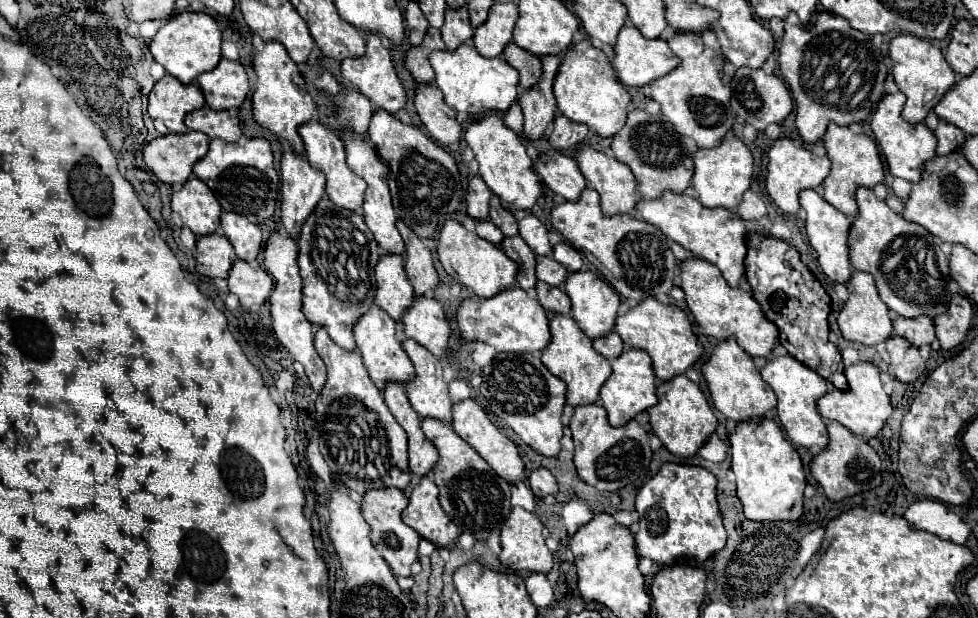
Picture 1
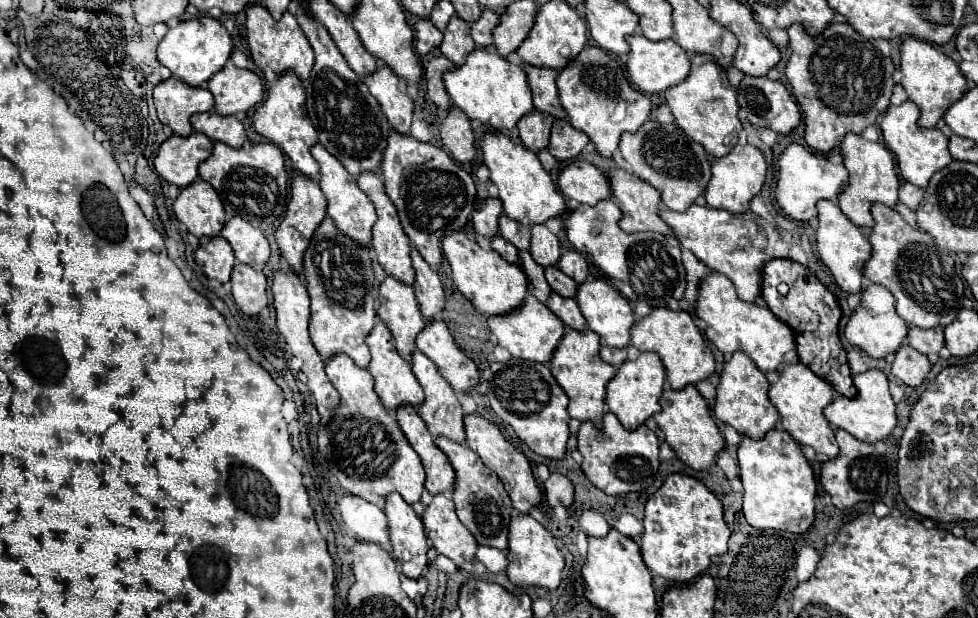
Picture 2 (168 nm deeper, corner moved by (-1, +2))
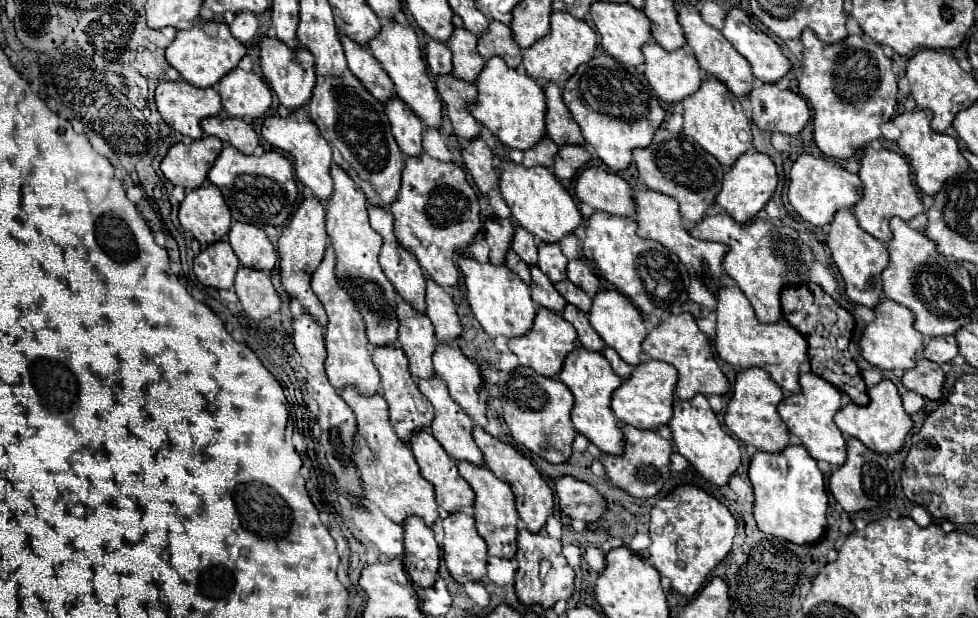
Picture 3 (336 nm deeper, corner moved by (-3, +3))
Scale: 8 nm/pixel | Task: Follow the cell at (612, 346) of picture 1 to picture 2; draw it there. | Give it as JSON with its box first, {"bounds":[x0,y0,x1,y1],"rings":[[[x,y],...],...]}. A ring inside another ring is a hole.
{"bounds":[601,348,627,368],"rings":[[[601,348],[601,358],[607,360],[611,366],[619,368],[619,366],[627,360],[627,350],[619,350],[619,348]]]}

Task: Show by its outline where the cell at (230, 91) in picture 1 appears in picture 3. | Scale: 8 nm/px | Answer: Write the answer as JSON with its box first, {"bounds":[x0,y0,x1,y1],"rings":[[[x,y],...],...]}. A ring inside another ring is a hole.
{"bounds":[219,69,273,117],"rings":[[[233,69],[219,81],[219,95],[229,117],[263,117],[273,101],[263,77],[241,69]]]}

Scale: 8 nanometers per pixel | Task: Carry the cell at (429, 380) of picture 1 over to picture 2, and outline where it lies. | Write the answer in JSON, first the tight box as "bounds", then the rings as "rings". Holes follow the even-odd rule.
{"bounds":[413,352,465,444],"rings":[[[421,352],[413,354],[413,374],[419,380],[419,384],[423,386],[425,392],[425,402],[417,408],[419,416],[425,420],[429,432],[433,434],[433,438],[449,438],[457,444],[465,442],[465,428],[463,428],[463,412],[461,412],[461,404],[453,392],[453,388],[445,382],[445,378],[439,374],[439,370],[435,368],[435,364]]]}

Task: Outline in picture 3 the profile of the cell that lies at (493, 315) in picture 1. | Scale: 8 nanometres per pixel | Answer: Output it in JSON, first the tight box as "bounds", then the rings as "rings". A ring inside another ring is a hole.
{"bounds":[507,307,579,377],"rings":[[[539,307],[537,315],[535,315],[535,321],[533,321],[533,327],[529,329],[529,333],[525,333],[521,337],[507,339],[507,345],[519,357],[521,365],[537,369],[537,373],[541,373],[541,375],[555,377],[561,371],[567,353],[573,351],[579,345],[579,341],[577,341],[577,333],[575,333],[575,329],[573,329],[571,323],[567,323],[555,311]]]}

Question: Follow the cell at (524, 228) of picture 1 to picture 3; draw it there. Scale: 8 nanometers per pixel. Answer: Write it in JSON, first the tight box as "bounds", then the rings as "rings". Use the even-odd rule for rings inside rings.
{"bounds":[539,243,567,281],"rings":[[[541,243],[539,245],[539,269],[553,281],[561,281],[567,277],[567,257],[561,253],[559,243]]]}

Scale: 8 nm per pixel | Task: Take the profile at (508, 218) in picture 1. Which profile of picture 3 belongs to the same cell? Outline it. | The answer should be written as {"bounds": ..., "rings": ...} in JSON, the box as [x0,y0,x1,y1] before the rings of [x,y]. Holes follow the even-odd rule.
{"bounds":[511,227,537,265],"rings":[[[515,227],[515,235],[513,235],[513,241],[511,241],[511,247],[515,249],[515,253],[527,265],[537,263],[537,243],[535,243],[535,237],[531,233],[527,233],[525,229]]]}

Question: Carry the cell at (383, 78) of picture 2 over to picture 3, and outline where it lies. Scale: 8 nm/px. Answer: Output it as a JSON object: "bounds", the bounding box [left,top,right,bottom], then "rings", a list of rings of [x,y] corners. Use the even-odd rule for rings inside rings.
{"bounds":[385,95,423,155],"rings":[[[391,95],[389,101],[385,101],[385,113],[391,121],[393,137],[403,151],[403,155],[421,155],[421,133],[423,133],[423,121],[415,117],[415,113],[409,109],[407,103],[403,103],[397,95]]]}

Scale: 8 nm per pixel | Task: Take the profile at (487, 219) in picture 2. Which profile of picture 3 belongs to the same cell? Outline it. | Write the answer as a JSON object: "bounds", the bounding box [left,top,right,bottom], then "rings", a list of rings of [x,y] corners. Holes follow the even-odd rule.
{"bounds":[483,219,513,265],"rings":[[[489,219],[483,223],[485,229],[485,241],[491,247],[489,261],[493,265],[501,265],[505,261],[505,253],[509,249],[511,237],[513,237],[513,223],[509,219]]]}

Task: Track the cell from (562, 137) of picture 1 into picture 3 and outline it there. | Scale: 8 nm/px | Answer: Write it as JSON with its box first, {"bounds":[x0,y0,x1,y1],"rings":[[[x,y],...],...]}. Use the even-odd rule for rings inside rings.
{"bounds":[555,145,591,179],"rings":[[[561,145],[555,159],[555,175],[559,179],[571,179],[585,163],[591,161],[591,153],[583,145]]]}

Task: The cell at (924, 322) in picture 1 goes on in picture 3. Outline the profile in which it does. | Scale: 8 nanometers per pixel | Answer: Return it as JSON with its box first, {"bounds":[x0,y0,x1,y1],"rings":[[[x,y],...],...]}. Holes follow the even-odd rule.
{"bounds":[923,335,959,363],"rings":[[[953,335],[945,337],[927,337],[923,345],[923,357],[935,363],[949,363],[959,353],[957,341]]]}

